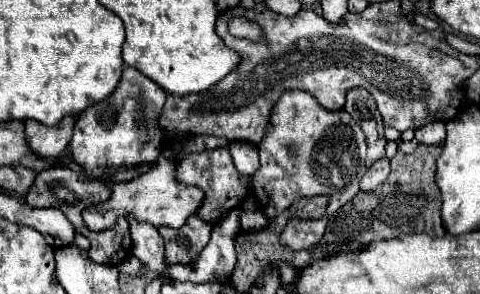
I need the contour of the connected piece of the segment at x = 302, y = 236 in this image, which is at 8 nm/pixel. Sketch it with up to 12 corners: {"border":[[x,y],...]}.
{"border":[[289,220],[283,244],[303,250],[317,244],[327,228],[321,220]]}

